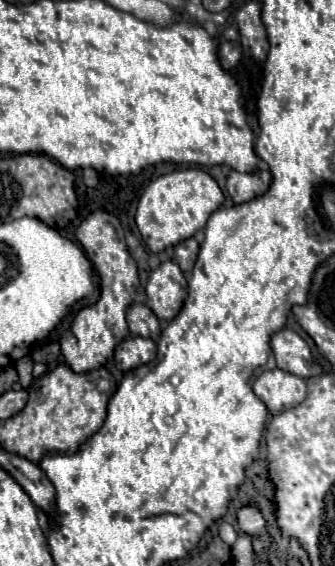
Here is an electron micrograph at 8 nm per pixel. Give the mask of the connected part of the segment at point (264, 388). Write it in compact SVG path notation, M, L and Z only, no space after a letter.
M271 369L263 371L253 381L253 391L267 405L269 411L285 411L305 399L307 385L303 377L281 369Z

